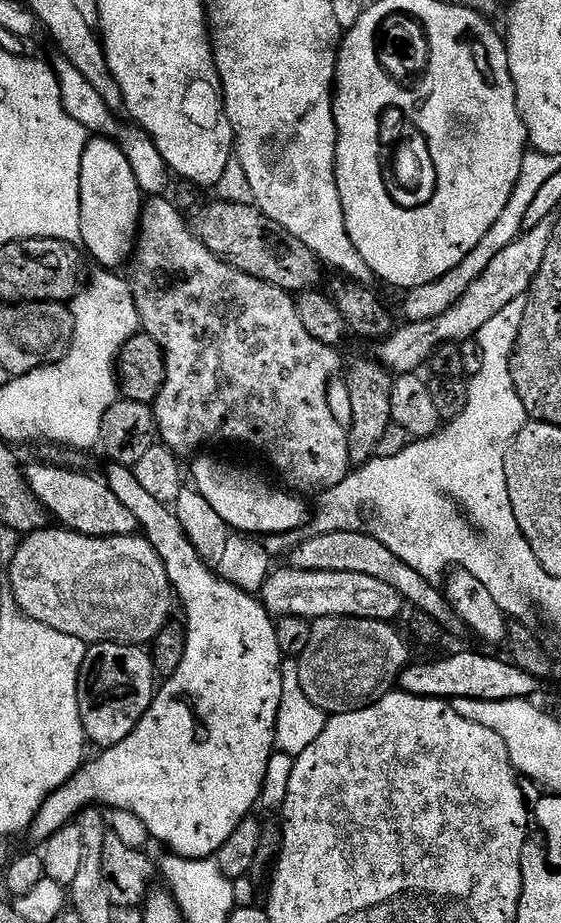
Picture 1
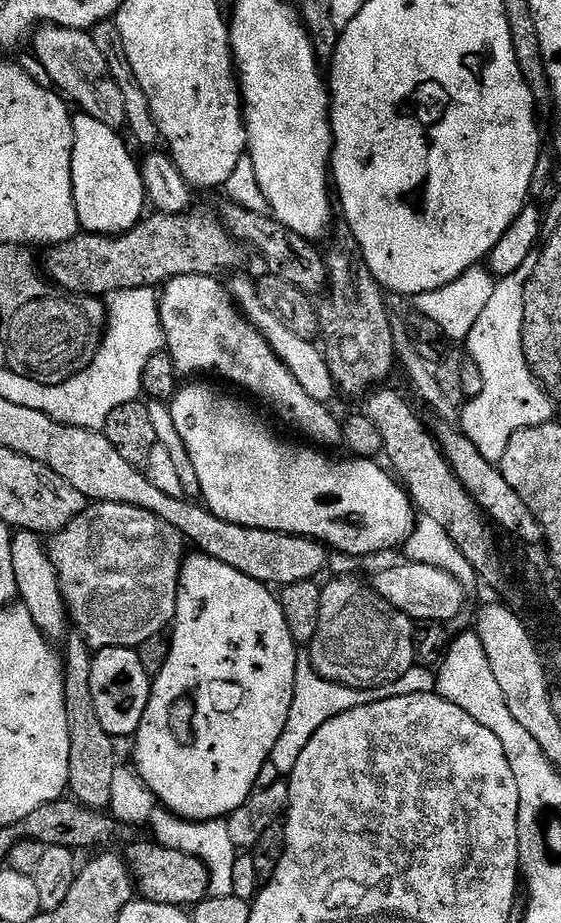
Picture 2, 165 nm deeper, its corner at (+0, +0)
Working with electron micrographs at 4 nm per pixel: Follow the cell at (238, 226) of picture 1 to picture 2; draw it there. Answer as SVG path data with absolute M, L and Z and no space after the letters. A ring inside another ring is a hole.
M192 210L187 214L153 211L145 215L135 228L121 236L81 234L61 244L53 244L47 249L48 257L45 260L43 257L42 271L53 284L57 284L65 292L72 292L76 296L104 298L118 290L163 286L179 276L216 276L220 272L231 273L233 270L243 269L240 267L244 264L245 245L226 231L215 215L203 216L196 211Z

